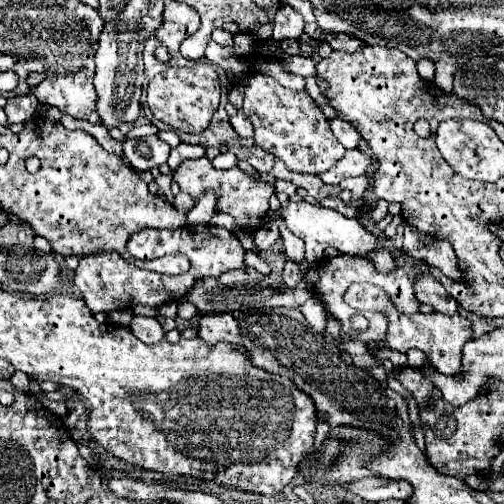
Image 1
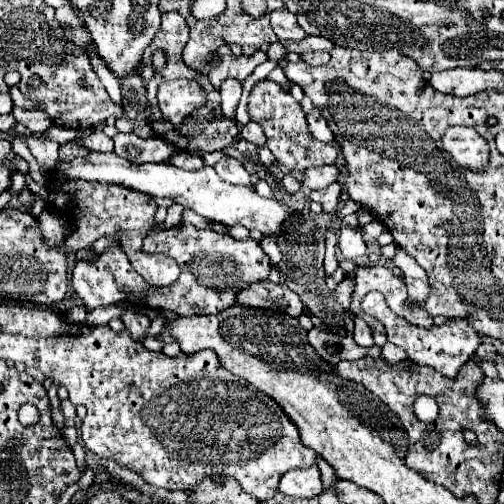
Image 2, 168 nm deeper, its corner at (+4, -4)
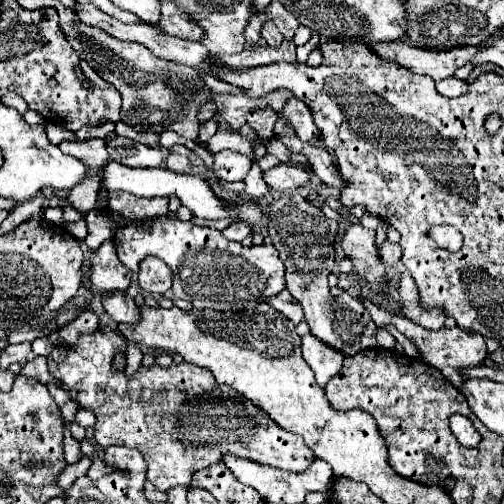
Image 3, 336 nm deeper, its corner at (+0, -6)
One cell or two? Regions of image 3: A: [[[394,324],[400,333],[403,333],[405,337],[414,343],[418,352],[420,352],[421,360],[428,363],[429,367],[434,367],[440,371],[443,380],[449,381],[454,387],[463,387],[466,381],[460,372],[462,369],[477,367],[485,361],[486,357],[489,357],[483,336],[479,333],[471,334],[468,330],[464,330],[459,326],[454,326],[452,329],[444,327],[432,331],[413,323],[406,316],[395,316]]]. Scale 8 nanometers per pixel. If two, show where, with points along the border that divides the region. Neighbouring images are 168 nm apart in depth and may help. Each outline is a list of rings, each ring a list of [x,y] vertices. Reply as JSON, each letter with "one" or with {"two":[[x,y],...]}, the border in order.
{"A":"one"}

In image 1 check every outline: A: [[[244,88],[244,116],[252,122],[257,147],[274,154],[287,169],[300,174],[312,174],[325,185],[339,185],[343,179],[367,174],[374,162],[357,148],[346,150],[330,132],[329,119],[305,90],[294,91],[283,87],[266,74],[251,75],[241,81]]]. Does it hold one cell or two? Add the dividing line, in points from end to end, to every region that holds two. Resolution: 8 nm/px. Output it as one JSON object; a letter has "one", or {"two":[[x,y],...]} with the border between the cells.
{"A":{"two":[[347,150],[334,164],[324,172],[319,172],[316,175]]}}

